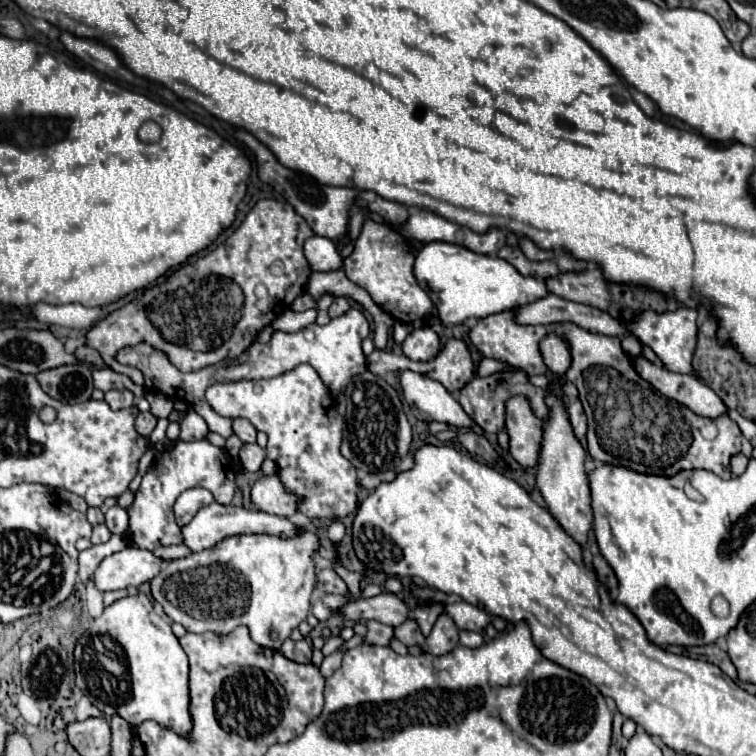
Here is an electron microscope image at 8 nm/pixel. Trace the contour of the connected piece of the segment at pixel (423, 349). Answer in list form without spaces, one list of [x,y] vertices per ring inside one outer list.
[[[422,327],[412,331],[404,343],[402,353],[412,361],[430,361],[440,349],[440,339],[430,327]]]

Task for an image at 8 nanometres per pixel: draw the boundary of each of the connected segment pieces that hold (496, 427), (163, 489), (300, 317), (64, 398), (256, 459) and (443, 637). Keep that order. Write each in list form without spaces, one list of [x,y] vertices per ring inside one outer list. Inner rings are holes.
[[[504,371],[504,373],[494,373],[490,377],[474,377],[458,395],[458,403],[466,411],[466,415],[478,423],[486,433],[498,433],[504,429],[504,403],[512,395],[524,395],[532,403],[534,413],[540,419],[546,419],[546,403],[544,403],[544,389],[534,387],[528,383],[528,377],[524,371]]]
[[[208,439],[200,441],[176,441],[172,447],[162,451],[160,459],[148,469],[148,473],[142,479],[140,489],[136,491],[134,503],[128,507],[130,511],[130,537],[132,541],[146,551],[154,551],[162,545],[174,545],[182,543],[180,527],[174,519],[174,501],[178,495],[190,487],[204,487],[212,491],[214,499],[218,503],[230,503],[234,497],[234,471],[230,467],[230,461],[226,459],[226,451],[220,447],[214,447]]]
[[[286,309],[278,319],[274,319],[272,329],[292,333],[292,331],[298,331],[298,329],[314,323],[314,321],[316,321],[316,309],[308,309],[304,313],[296,313],[292,309]]]
[[[62,365],[36,375],[44,393],[62,403],[82,403],[92,395],[92,371],[86,365]]]
[[[246,443],[240,449],[240,461],[242,461],[246,471],[252,471],[252,473],[258,471],[264,457],[266,457],[266,451],[258,443]]]
[[[442,613],[426,639],[426,651],[432,655],[444,655],[452,651],[456,645],[458,645],[458,627],[454,627],[454,621],[448,617],[448,613]]]

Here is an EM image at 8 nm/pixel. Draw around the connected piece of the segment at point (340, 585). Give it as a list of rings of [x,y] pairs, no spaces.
[[[322,569],[322,571],[318,571],[318,581],[324,583],[324,591],[326,591],[326,593],[348,595],[346,583],[344,583],[332,569]]]

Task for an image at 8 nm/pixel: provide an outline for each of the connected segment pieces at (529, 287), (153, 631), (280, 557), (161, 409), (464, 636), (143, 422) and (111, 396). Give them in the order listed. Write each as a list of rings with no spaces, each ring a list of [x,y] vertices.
[[[426,243],[416,255],[414,275],[430,293],[444,325],[458,325],[470,317],[484,319],[494,313],[512,311],[548,295],[544,281],[520,275],[520,271],[508,261],[492,255],[478,255],[452,243]]]
[[[144,593],[128,595],[126,599],[120,599],[104,609],[104,613],[94,621],[94,625],[80,637],[76,645],[74,671],[78,689],[92,701],[94,707],[102,711],[102,715],[120,715],[132,727],[138,727],[144,721],[156,721],[160,727],[182,737],[188,737],[192,733],[188,657],[174,637],[170,625],[152,611],[152,603]]]
[[[300,531],[300,535],[288,539],[278,535],[234,535],[210,549],[170,561],[152,579],[152,597],[164,607],[172,621],[180,623],[190,633],[212,631],[216,635],[228,635],[238,625],[246,625],[250,629],[250,637],[258,645],[280,649],[280,645],[290,637],[290,631],[308,615],[310,597],[316,585],[314,557],[318,547],[320,537],[316,531]]]
[[[146,393],[146,399],[150,403],[150,411],[160,419],[160,417],[168,417],[172,413],[172,399],[162,395],[162,393]]]
[[[462,631],[460,633],[460,643],[464,647],[480,647],[484,643],[484,637],[480,633],[474,633],[474,631]]]
[[[148,411],[148,413],[138,413],[138,417],[136,417],[136,431],[140,433],[140,435],[144,435],[144,437],[148,437],[152,431],[154,431],[154,427],[156,427],[156,417]]]
[[[110,389],[106,391],[106,403],[118,411],[118,409],[126,409],[134,405],[134,395],[128,389]]]

